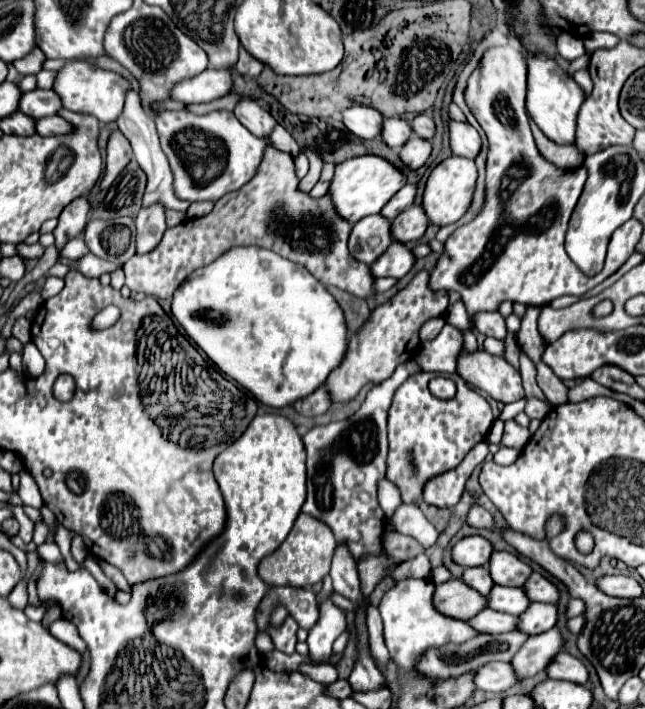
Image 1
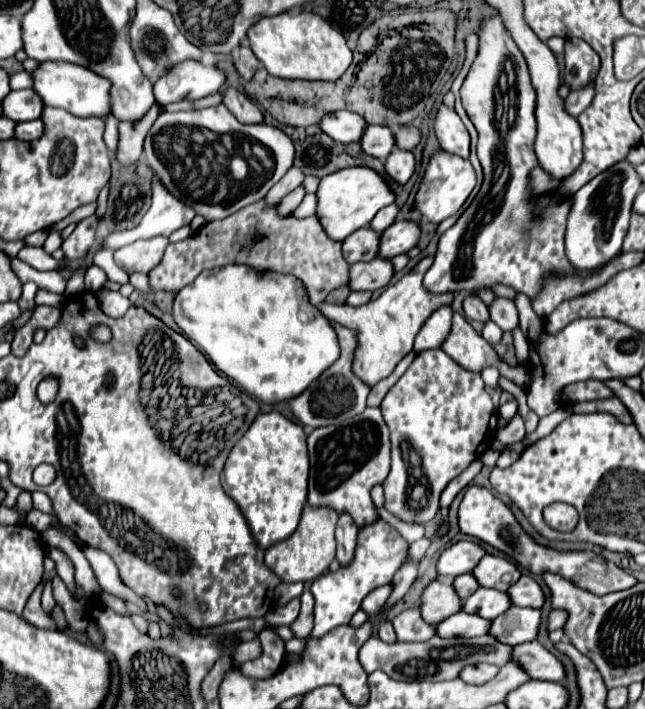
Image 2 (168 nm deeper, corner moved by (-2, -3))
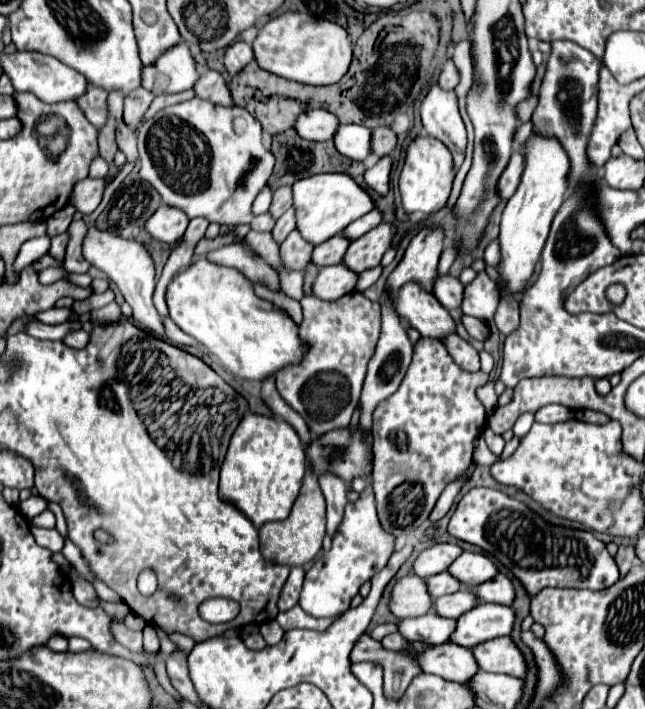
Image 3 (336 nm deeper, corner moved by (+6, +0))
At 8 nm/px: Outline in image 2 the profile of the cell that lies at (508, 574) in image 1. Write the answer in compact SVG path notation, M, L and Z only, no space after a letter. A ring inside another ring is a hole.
M485 555L473 569L473 575L481 587L507 591L521 577L521 571L505 557Z

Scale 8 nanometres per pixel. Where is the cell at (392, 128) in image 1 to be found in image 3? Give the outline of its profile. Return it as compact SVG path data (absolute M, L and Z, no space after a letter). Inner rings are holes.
M343 124L335 132L335 148L351 160L365 160L371 152L371 130L357 124Z

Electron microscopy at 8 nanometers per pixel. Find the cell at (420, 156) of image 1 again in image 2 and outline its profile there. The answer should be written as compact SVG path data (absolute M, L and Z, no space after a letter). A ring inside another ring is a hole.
M393 149L391 155L385 161L385 169L395 181L407 183L411 179L411 175L415 173L415 155L413 155L413 151Z

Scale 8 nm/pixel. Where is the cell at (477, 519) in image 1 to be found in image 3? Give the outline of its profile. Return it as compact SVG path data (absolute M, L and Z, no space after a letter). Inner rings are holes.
M469 490L449 520L449 534L457 540L479 546L497 558L523 584L531 598L547 586L603 590L619 580L613 556L591 530L573 530L549 524L527 504L507 496L503 490Z

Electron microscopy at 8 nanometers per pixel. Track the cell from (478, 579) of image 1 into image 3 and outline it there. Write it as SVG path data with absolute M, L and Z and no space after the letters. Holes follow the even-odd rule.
M439 572L435 576L429 576L429 578L425 578L425 582L427 582L427 590L431 592L433 600L461 590L461 582L457 582L457 578L453 578L449 572Z

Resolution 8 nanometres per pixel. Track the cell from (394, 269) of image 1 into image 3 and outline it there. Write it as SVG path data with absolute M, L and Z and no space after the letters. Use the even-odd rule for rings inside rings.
M335 264L335 266L327 266L321 268L311 290L313 296L319 300L337 300L349 292L355 290L355 282L357 282L357 274L347 270L343 264Z

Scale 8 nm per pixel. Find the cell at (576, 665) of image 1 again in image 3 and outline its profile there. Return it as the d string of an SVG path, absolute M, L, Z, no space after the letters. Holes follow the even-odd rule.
M509 636L481 642L479 646L473 646L471 652L473 652L473 658L475 658L479 670L507 674L507 676L515 676L515 678L523 678L527 672L525 658Z

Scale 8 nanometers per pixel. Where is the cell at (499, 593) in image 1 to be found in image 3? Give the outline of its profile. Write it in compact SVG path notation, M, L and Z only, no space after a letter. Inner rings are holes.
M463 588L455 594L437 598L433 602L433 610L435 610L435 614L439 614L443 618L459 618L459 614L463 614L475 606L475 600L477 600L475 594L471 590Z

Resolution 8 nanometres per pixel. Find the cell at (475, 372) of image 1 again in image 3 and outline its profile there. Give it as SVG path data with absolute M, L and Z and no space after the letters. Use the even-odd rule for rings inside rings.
M407 282L397 290L395 310L399 318L409 322L421 336L431 336L441 340L443 336L455 332L455 322L449 312L437 302L437 298L423 290L423 286L415 282Z

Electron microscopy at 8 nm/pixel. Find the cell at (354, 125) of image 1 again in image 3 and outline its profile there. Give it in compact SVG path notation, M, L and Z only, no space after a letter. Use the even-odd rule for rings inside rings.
M307 110L295 120L295 132L311 142L333 140L339 120L327 110Z

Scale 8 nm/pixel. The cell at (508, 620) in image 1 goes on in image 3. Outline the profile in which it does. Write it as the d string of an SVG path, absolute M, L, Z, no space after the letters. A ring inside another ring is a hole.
M427 612L425 616L405 618L397 624L397 632L405 640L419 640L427 644L443 644L449 640L455 630L455 620L441 618L435 612Z

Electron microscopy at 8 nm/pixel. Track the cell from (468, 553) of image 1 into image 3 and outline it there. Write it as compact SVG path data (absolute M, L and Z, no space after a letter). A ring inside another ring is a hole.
M433 544L425 548L417 560L413 562L413 572L421 578L445 572L447 566L461 554L463 550L457 544Z

